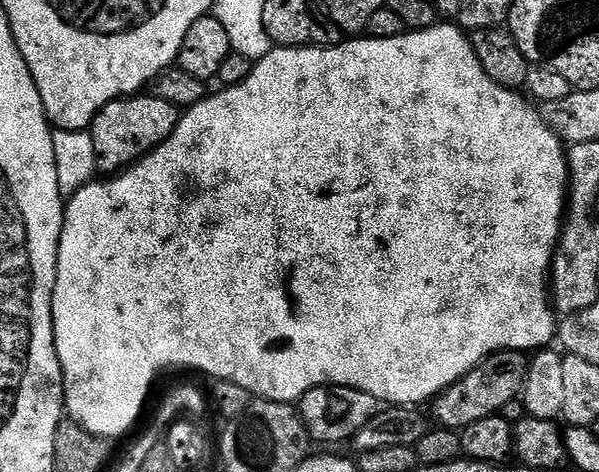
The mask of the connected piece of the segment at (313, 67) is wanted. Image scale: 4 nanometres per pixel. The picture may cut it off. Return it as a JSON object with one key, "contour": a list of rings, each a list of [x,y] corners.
{"contour":[[[451,22],[436,23],[433,28],[404,31],[401,36],[373,40],[370,38],[351,38],[333,48],[280,48],[272,47],[264,60],[252,67],[249,78],[232,88],[223,88],[219,93],[208,95],[200,104],[194,104],[180,115],[179,125],[165,142],[161,142],[146,156],[130,168],[112,175],[110,178],[96,178],[86,184],[77,194],[66,201],[63,214],[63,229],[59,239],[57,274],[51,295],[51,317],[55,331],[57,358],[63,367],[63,403],[65,412],[72,421],[85,430],[104,438],[123,436],[135,424],[135,419],[143,412],[143,403],[151,392],[159,372],[166,368],[192,368],[204,372],[212,381],[233,382],[251,392],[252,397],[272,400],[282,404],[295,404],[309,390],[324,386],[336,388],[356,388],[365,394],[373,394],[387,406],[423,406],[444,392],[453,382],[457,382],[469,370],[473,370],[486,356],[495,352],[518,352],[531,354],[548,347],[550,340],[557,336],[557,313],[549,295],[551,265],[557,255],[559,237],[565,227],[565,213],[568,200],[568,153],[557,133],[543,121],[542,115],[530,108],[532,105],[519,97],[518,91],[503,88],[485,74],[477,58],[471,41],[462,27]]]}

